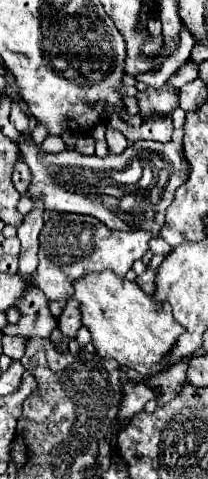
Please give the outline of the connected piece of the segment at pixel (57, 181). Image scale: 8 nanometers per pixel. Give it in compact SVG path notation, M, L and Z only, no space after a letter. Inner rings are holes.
M176 129L174 139L168 143L158 141L134 141L126 147L122 155L82 155L74 149L66 149L62 153L46 153L40 149L40 145L34 143L32 135L28 131L20 133L20 139L16 141L26 165L32 171L32 183L30 183L30 197L42 199L46 209L50 211L66 211L66 213L78 213L78 215L90 215L96 217L100 223L104 223L108 229L116 231L152 231L160 233L164 225L164 215L168 205L174 201L174 191L184 183L188 177L188 161L184 161L182 153L182 137L184 131Z

